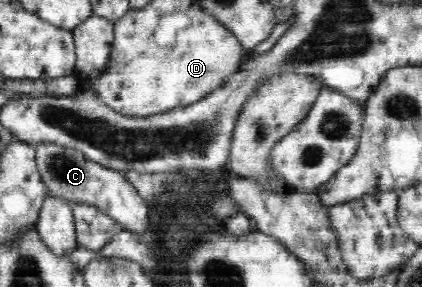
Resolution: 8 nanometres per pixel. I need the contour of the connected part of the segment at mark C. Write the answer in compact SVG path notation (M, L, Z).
M32 143L35 151L37 170L48 187L50 196L65 197L70 203L89 204L102 213L115 219L123 229L130 230L134 235L152 233L148 211L150 207L143 202L138 190L130 185L126 177L119 171L104 167L90 161L81 151L53 143Z

